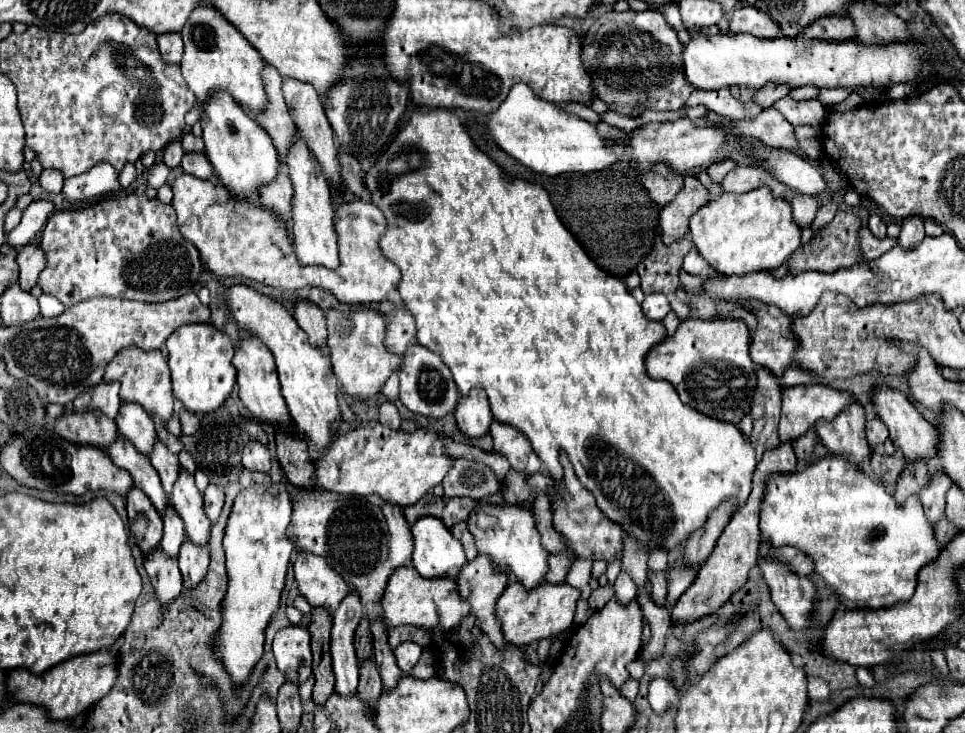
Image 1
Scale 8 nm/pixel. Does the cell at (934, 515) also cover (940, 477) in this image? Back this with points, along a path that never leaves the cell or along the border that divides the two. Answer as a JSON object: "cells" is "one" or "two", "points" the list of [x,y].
{"cells":"one","points":[[938,496]]}

